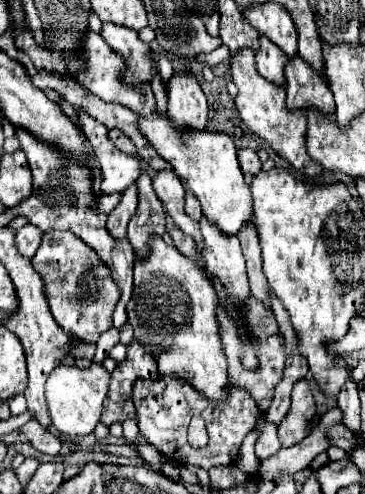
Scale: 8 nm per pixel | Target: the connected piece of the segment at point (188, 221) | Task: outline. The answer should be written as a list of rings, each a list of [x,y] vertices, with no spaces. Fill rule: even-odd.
[[[157,171],[157,175],[153,177],[153,189],[157,193],[157,197],[161,199],[163,207],[167,209],[169,217],[173,219],[173,223],[187,235],[191,235],[197,243],[197,253],[201,255],[203,249],[203,237],[199,231],[199,223],[191,217],[187,217],[185,213],[185,189],[181,185],[181,181],[177,179],[177,175],[173,171]]]

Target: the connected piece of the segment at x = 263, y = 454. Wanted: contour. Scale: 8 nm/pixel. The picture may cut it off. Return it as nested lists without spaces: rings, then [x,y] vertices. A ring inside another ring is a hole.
[[[261,411],[261,417],[257,419],[253,429],[259,433],[259,439],[255,443],[255,455],[259,461],[275,455],[281,449],[281,441],[277,437],[277,425],[275,423],[267,423],[263,411]]]

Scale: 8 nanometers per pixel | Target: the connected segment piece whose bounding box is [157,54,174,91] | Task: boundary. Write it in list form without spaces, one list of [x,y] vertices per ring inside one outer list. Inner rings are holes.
[[[161,54],[157,57],[158,59],[158,70],[160,72],[161,79],[164,84],[165,91],[167,90],[167,84],[174,74],[172,65],[165,54]]]

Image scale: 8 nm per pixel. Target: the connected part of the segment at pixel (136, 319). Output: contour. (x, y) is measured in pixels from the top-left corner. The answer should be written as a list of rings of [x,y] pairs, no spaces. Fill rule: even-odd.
[[[161,237],[153,239],[153,253],[149,253],[149,261],[135,263],[135,285],[131,301],[127,303],[127,317],[133,325],[135,339],[143,345],[157,361],[159,375],[171,375],[187,381],[195,391],[211,401],[225,401],[229,397],[229,375],[227,375],[227,357],[221,345],[219,321],[217,321],[217,295],[209,285],[205,271],[193,259],[181,255],[175,247],[165,245]]]

